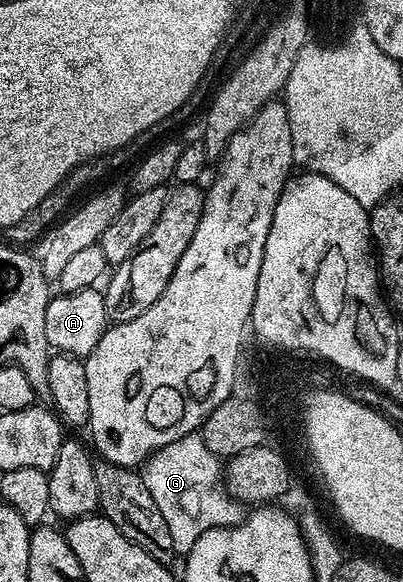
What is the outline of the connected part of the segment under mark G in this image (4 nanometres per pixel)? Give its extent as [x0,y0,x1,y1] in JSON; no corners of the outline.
[140,434,243,552]

